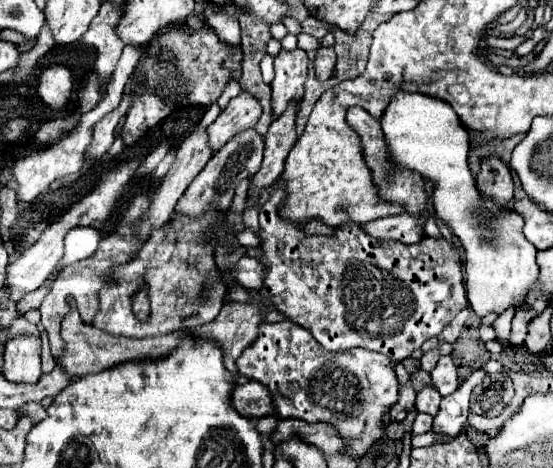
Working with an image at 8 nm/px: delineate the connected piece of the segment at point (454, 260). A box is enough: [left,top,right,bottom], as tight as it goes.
[260,188,468,362]

